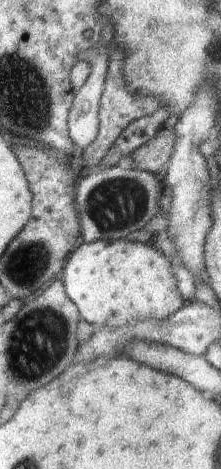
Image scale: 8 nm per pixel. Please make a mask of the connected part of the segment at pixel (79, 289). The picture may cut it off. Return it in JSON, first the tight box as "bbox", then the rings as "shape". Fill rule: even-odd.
{"bbox":[60,239,186,328],"shape":[[[124,239],[80,242],[67,257],[60,276],[66,296],[78,308],[81,320],[96,327],[116,328],[146,319],[162,320],[186,303],[176,286],[170,261],[149,242]]]}

